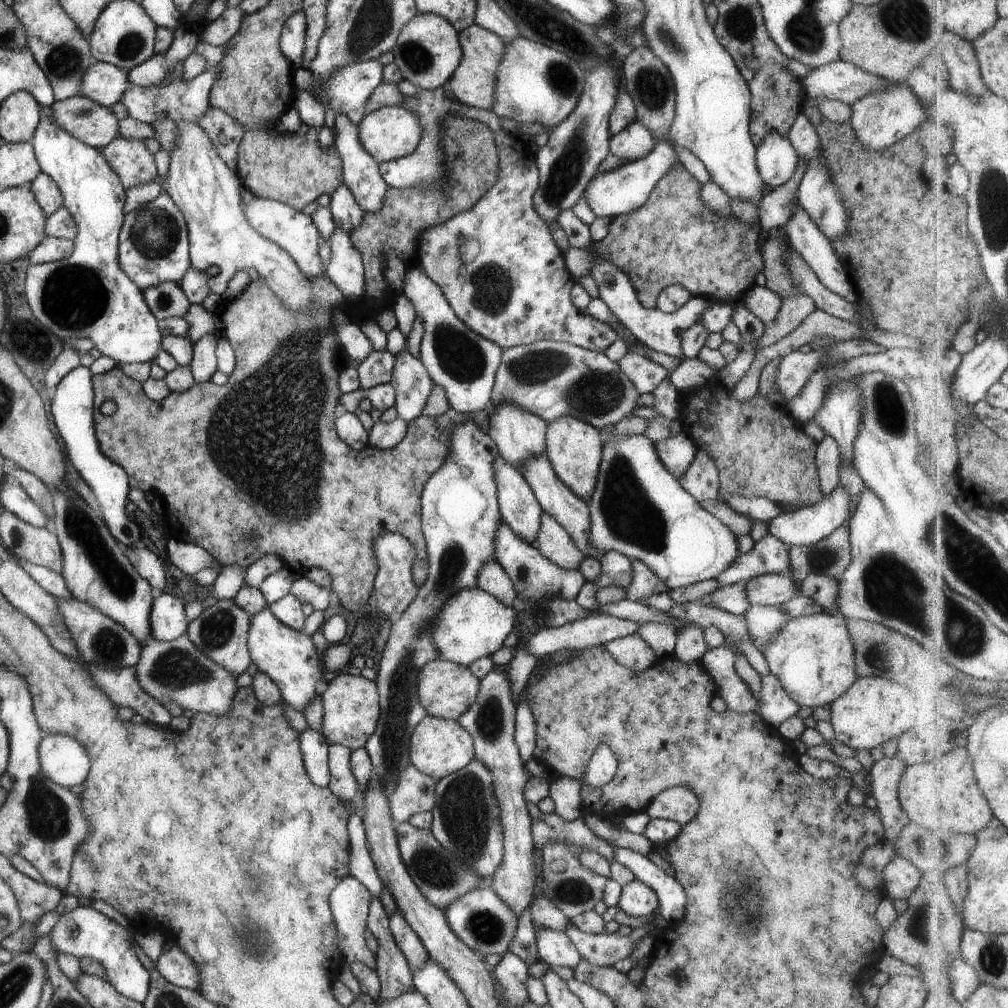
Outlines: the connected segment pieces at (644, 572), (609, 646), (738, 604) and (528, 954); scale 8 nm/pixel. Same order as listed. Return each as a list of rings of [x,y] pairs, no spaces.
[[[631,560],[632,580],[624,589],[623,599],[641,603],[649,599],[654,593],[661,593],[666,587],[655,577],[655,574],[642,561]]]
[[[633,633],[611,640],[603,647],[614,662],[633,671],[646,670],[657,660],[647,644]]]
[[[743,582],[731,585],[719,585],[713,592],[705,594],[699,600],[695,600],[694,604],[698,606],[713,604],[716,605],[717,609],[732,613],[733,615],[744,614],[749,606],[745,601]]]
[[[527,906],[518,917],[514,940],[508,947],[508,953],[523,960],[527,968],[539,960],[539,953],[537,953],[537,948],[535,947],[537,943],[533,931],[533,922],[529,914],[530,908]]]

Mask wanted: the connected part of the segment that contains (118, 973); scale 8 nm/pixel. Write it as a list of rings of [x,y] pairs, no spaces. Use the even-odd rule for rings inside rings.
[[[76,907],[58,918],[48,933],[48,938],[55,956],[65,954],[77,959],[88,956],[102,964],[107,981],[118,994],[138,1004],[145,1001],[150,975],[138,962],[139,958],[130,944],[131,931],[127,928],[119,926],[91,907]]]

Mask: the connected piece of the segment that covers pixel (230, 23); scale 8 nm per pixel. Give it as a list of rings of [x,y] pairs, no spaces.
[[[236,6],[227,7],[215,20],[202,28],[201,40],[210,46],[223,45],[229,42],[238,32],[244,15]]]

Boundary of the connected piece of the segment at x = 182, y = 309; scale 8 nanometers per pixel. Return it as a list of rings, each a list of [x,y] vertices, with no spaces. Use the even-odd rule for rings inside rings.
[[[172,281],[147,288],[142,294],[148,310],[157,321],[170,317],[183,317],[190,308],[185,294]]]

